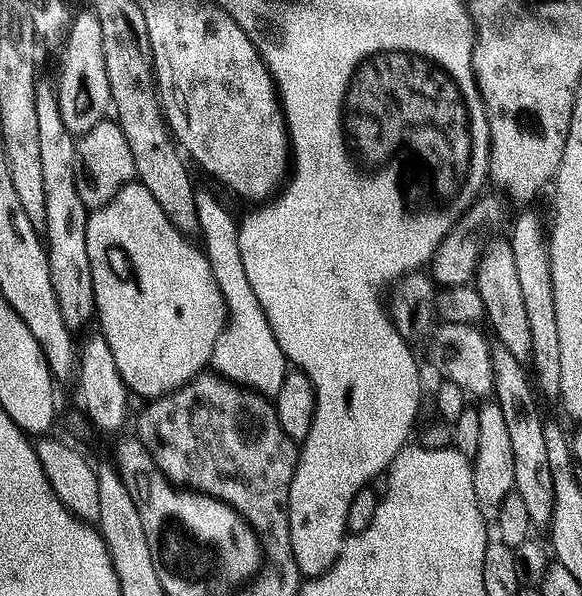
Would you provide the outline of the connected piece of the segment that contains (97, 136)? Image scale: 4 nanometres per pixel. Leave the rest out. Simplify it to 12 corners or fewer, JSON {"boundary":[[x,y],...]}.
{"boundary":[[120,122],[76,140],[75,189],[105,207],[139,167]]}

